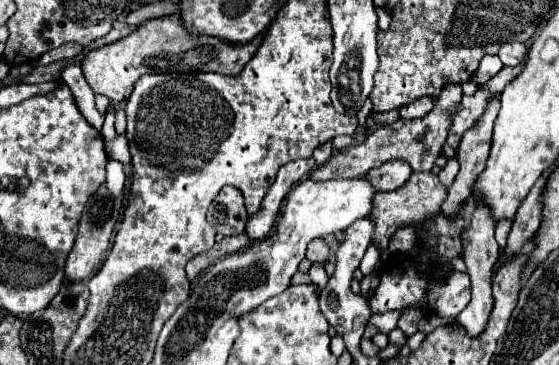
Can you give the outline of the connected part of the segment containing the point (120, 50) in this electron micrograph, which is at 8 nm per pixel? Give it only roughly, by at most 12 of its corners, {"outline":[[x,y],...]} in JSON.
{"outline":[[158,17],[90,51],[94,93],[126,101],[146,73],[238,75],[250,43],[194,37]]}

